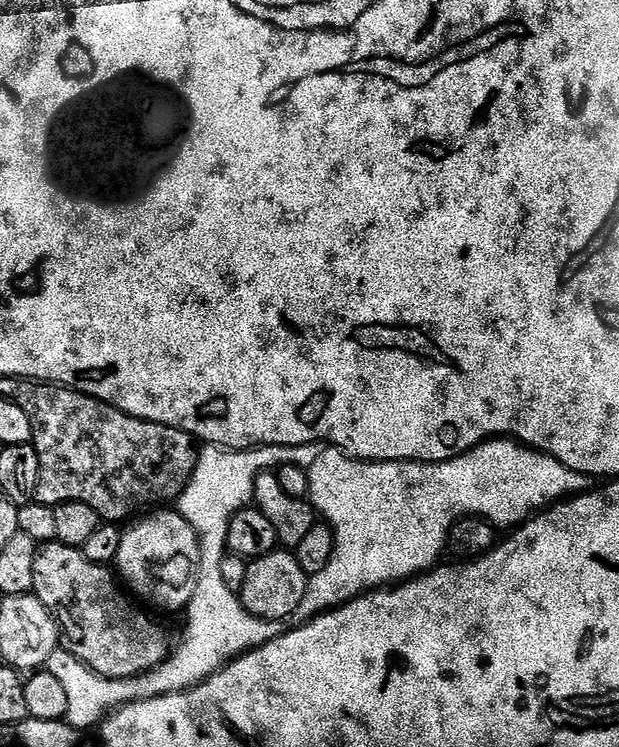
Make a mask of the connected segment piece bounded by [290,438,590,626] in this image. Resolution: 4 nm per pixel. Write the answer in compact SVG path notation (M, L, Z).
M511 438L486 440L461 456L443 460L441 464L417 464L410 460L365 462L331 446L323 451L313 464L307 465L310 478L308 500L334 534L334 554L330 566L326 566L322 574L308 577L302 606L298 606L290 618L296 626L307 624L321 612L349 604L365 592L395 586L437 567L441 563L440 555L445 555L448 547L448 532L459 520L479 518L487 520L497 530L512 530L532 519L536 513L590 488L589 477Z

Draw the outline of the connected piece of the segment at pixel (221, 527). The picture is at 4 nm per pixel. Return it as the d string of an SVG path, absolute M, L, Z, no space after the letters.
M201 447L194 474L178 501L180 515L186 518L186 522L190 522L200 543L200 566L196 569L194 594L186 609L188 625L184 628L180 645L177 648L175 645L169 656L154 670L125 680L102 678L102 674L90 670L69 652L57 650L50 654L46 670L54 674L58 683L66 689L66 699L70 701L66 719L75 728L95 729L105 717L125 704L197 688L203 680L210 679L236 657L284 635L285 621L263 620L250 614L244 609L239 595L230 591L226 582L222 582L222 558L228 552L230 522L234 514L253 503L248 456L247 451L235 448Z

